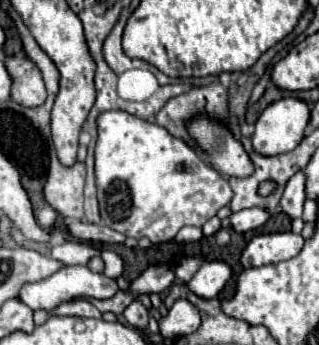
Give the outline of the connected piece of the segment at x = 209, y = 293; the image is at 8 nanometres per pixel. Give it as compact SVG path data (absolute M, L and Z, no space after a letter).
M206 261L194 277L188 281L190 291L204 299L212 299L220 293L220 289L226 285L226 281L232 277L232 269L224 261Z

